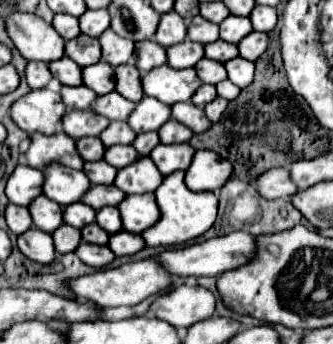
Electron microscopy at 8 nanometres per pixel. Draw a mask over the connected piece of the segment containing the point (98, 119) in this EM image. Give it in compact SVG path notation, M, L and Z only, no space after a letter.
M68 110L66 116L62 118L62 130L72 136L74 140L84 138L84 136L100 136L100 132L110 124L104 116L96 112L78 112L78 110Z

